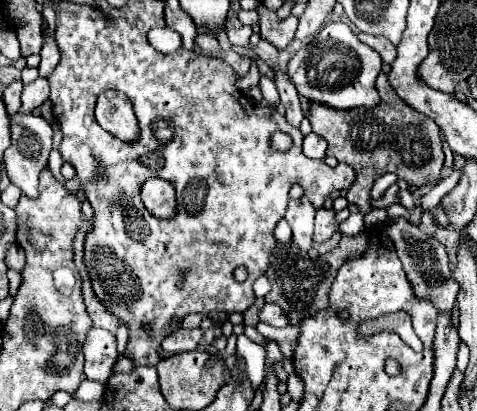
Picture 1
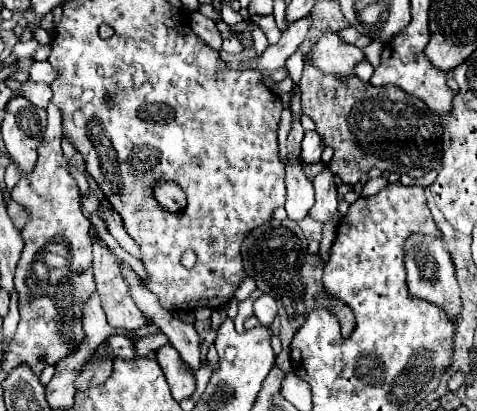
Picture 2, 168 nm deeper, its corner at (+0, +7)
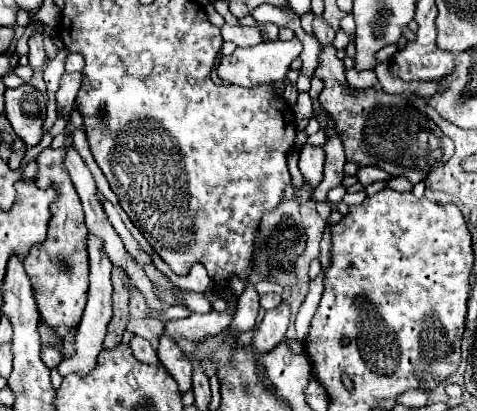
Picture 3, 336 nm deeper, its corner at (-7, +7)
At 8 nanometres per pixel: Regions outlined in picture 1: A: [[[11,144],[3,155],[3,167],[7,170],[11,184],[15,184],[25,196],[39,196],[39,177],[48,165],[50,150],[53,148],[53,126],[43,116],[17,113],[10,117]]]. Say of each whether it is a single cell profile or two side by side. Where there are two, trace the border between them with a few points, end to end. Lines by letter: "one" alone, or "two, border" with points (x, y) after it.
A: one

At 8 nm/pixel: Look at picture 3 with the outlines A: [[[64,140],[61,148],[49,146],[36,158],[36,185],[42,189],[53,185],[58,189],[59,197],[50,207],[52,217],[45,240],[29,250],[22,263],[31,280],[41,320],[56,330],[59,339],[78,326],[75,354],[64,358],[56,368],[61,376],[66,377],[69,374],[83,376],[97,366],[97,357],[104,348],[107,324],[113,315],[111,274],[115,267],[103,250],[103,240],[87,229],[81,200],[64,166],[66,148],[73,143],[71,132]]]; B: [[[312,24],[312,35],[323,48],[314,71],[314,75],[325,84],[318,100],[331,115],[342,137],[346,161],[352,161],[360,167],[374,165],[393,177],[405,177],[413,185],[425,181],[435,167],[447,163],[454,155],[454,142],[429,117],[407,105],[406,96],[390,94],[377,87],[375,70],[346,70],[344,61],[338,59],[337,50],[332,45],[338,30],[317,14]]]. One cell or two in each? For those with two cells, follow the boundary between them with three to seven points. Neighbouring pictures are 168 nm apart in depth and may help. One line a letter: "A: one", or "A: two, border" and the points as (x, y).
A: two, border (89, 232), (86, 235), (86, 251), (88, 254), (86, 299), (78, 325)
B: two, border (346, 70), (344, 72), (346, 82), (352, 87), (363, 88), (372, 85), (376, 87)

